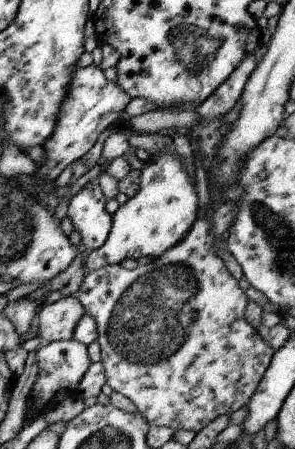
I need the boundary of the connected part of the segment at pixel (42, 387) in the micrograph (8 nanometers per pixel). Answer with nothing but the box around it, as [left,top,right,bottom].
[24,339,91,424]

